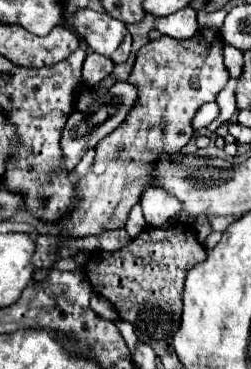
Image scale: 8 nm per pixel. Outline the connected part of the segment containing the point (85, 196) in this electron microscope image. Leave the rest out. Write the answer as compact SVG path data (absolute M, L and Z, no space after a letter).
M197 30L193 38L175 40L161 36L147 42L139 52L135 66L127 78L139 88L139 100L127 114L123 124L107 134L97 144L97 156L83 180L75 182L79 188L79 204L71 216L59 220L59 234L45 234L35 240L33 268L51 270L59 260L59 240L97 236L105 230L125 228L129 210L139 202L139 196L151 186L151 164L159 156L175 156L191 140L191 118L207 104L215 102L217 94L227 84L229 76L223 64L223 38L217 30Z

